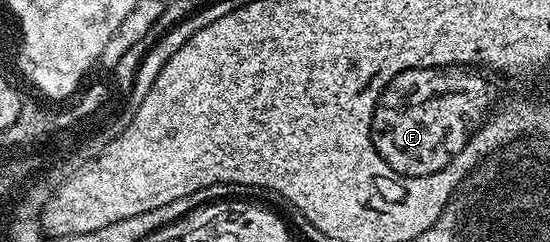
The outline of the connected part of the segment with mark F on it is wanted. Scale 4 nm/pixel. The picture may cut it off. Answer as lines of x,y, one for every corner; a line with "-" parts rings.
444,66
442,68
421,68
420,70
406,70
397,76
393,76
393,80
383,90
383,94
379,97
379,102
375,106
375,114
371,117
371,139
377,148
377,152
381,156
381,160
385,160
385,164
389,164
389,168
393,168
393,172
404,174
406,178
416,178
417,176
429,176
438,170
444,170
451,159
462,155
463,146
468,138
476,131
474,124
477,121
479,109
481,109
481,100
483,94
491,87
492,83
488,79
483,79
478,69
464,68
462,66

